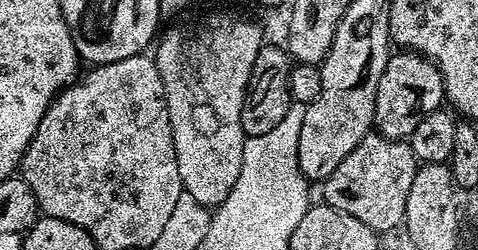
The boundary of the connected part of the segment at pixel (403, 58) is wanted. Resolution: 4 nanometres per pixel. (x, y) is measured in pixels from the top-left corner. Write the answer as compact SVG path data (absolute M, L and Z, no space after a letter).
M396 52L389 56L386 71L382 71L382 79L378 79L374 125L384 137L408 139L418 127L421 115L433 113L445 104L446 94L444 80L435 61L428 60L423 53Z

